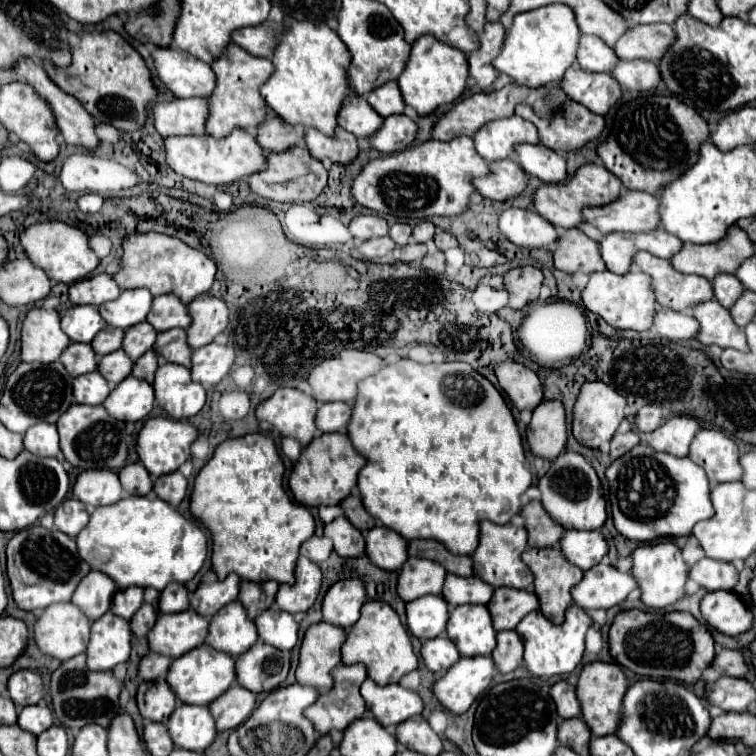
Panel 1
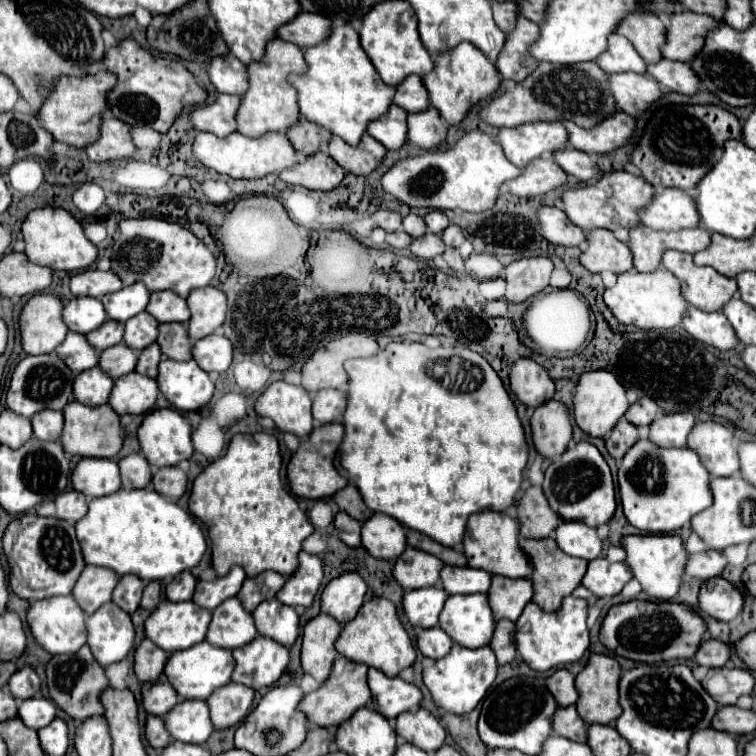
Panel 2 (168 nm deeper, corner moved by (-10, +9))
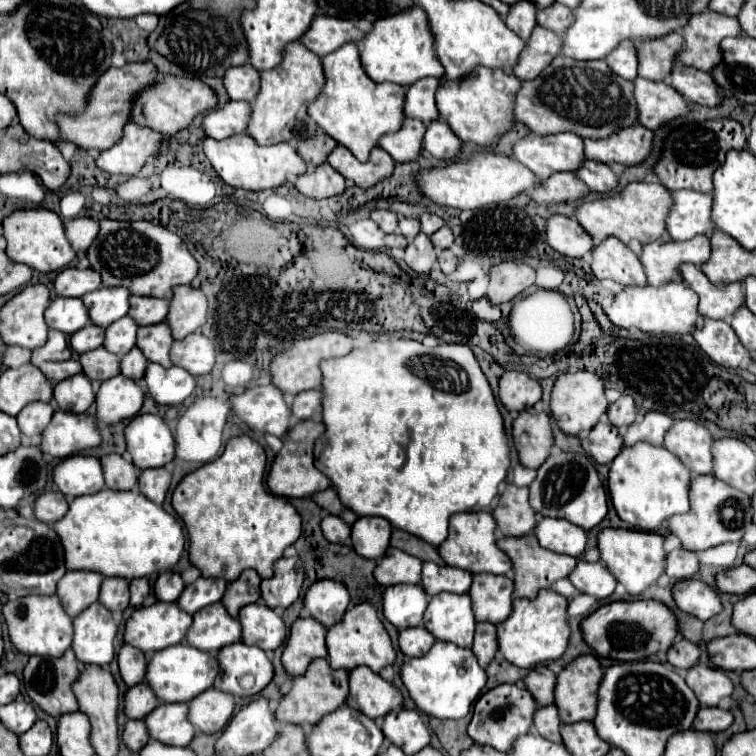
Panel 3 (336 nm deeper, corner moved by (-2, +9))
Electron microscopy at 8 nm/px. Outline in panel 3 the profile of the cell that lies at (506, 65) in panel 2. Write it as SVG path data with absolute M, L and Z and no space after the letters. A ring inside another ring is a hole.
M536 26L526 50L520 54L518 64L514 66L514 76L520 80L536 78L550 62L562 52L562 38L552 30Z

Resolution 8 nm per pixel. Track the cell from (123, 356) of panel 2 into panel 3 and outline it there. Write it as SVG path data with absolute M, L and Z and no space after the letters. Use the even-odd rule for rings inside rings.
M96 348L92 352L86 352L80 356L82 372L90 380L108 380L116 374L120 374L120 358L106 348Z

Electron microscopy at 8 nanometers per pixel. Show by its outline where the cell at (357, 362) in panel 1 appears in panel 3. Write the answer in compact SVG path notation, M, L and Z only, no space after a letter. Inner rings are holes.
M324 332L324 334L316 334L310 338L302 338L296 340L288 350L276 354L270 360L270 374L272 374L272 384L282 390L284 394L296 396L298 392L304 390L314 390L320 388L322 378L320 378L320 360L322 358L332 358L332 356L344 356L352 350L352 338L342 334L342 332Z

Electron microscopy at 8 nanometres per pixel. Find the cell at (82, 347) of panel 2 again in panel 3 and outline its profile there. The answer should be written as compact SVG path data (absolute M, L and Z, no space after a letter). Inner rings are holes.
M60 330L48 332L48 342L32 350L30 362L38 366L50 382L60 382L82 372L78 354L68 346L68 338Z

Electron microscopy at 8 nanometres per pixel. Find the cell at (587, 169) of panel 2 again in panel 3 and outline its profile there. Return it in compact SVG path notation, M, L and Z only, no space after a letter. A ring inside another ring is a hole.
M584 160L584 166L578 170L578 176L592 192L604 194L612 192L618 186L618 176L610 170L610 166L594 160Z

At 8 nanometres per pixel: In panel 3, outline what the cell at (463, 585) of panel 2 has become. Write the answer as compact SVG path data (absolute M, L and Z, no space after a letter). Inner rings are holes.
M424 562L422 566L422 588L428 596L440 592L464 594L472 584L472 574L468 570L452 568L452 566L436 566L434 562Z

